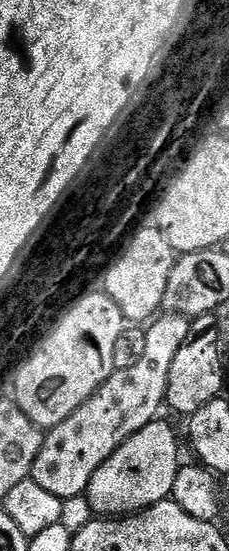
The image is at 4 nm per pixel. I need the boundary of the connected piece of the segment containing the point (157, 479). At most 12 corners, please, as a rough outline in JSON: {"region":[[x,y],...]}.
{"region":[[165,419],[132,434],[92,474],[98,518],[172,497],[178,438]]}

